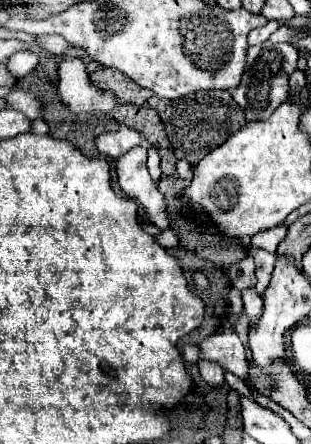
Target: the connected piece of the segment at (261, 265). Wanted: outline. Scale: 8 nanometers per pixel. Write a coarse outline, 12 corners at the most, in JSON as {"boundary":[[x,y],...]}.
{"boundary":[[254,249],[256,291],[262,295],[276,263],[274,253]]}

